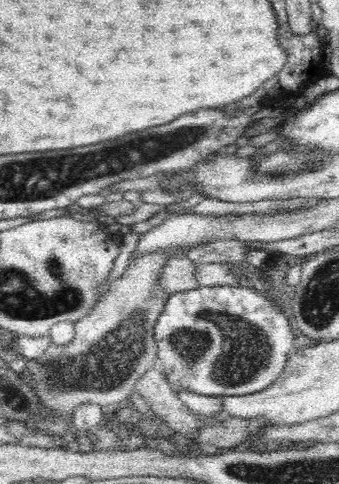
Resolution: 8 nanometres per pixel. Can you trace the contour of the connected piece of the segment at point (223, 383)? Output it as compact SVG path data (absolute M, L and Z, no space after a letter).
M200 286L171 294L154 326L158 359L173 390L188 390L203 396L243 396L265 390L281 376L295 350L295 334L289 319L264 293L243 286Z

